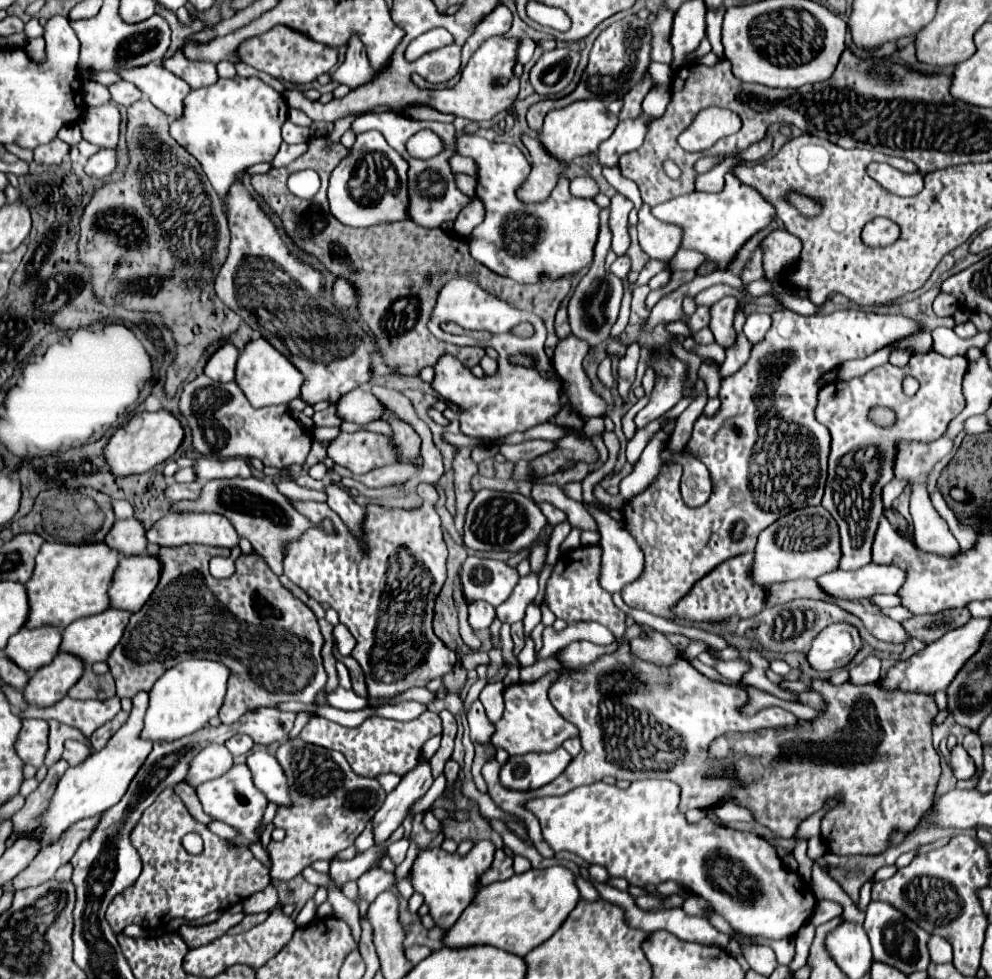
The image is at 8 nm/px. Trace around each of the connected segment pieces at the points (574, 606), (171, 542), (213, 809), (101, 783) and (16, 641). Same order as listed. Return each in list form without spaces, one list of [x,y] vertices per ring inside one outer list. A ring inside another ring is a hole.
[[[580,546],[576,550],[570,550],[566,554],[560,554],[558,564],[552,570],[552,576],[548,578],[546,586],[546,602],[550,610],[566,620],[566,622],[591,621],[598,622],[614,632],[616,638],[622,638],[626,624],[624,624],[624,612],[614,606],[612,596],[604,594],[600,586],[600,546]]]
[[[166,514],[146,532],[148,544],[176,548],[182,544],[210,544],[232,549],[239,536],[218,514]]]
[[[234,764],[226,774],[222,774],[220,778],[214,778],[210,782],[204,782],[196,788],[198,792],[198,798],[204,806],[204,812],[210,814],[212,818],[216,820],[222,820],[234,828],[240,830],[240,838],[234,840],[234,844],[240,844],[240,846],[248,846],[252,840],[256,840],[256,826],[264,814],[264,808],[268,804],[266,796],[254,786],[252,782],[252,776],[250,776],[250,770],[246,764]]]
[[[140,691],[132,698],[132,712],[128,722],[112,736],[106,748],[100,752],[94,752],[88,760],[84,760],[78,766],[70,766],[64,776],[58,782],[58,788],[54,796],[50,798],[50,804],[44,814],[38,816],[38,826],[34,832],[40,830],[40,850],[56,842],[62,832],[66,832],[72,824],[76,824],[82,818],[90,818],[94,814],[102,814],[110,806],[116,806],[122,796],[128,790],[128,784],[136,776],[138,768],[144,764],[146,756],[152,750],[152,742],[146,742],[140,738],[144,714],[148,707],[148,692]]]
[[[42,626],[38,630],[22,628],[18,634],[10,636],[4,656],[30,676],[44,664],[52,662],[54,654],[58,654],[60,640],[62,632],[54,630],[54,626]]]

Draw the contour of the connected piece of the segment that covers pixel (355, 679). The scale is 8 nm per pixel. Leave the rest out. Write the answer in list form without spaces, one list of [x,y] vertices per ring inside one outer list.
[[[340,656],[338,658],[350,672],[350,680],[352,680],[352,690],[358,694],[358,696],[366,696],[366,684],[364,684],[364,674],[362,674],[362,668],[358,666],[358,662],[352,658],[352,656]]]

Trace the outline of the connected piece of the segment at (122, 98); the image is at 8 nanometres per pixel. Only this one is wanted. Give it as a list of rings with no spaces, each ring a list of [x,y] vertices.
[[[116,82],[108,90],[112,94],[112,100],[116,104],[122,104],[122,106],[130,106],[142,98],[142,92],[130,82]]]

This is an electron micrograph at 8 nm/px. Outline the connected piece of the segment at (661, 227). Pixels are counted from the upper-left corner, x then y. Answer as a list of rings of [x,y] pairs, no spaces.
[[[646,204],[638,212],[638,226],[636,228],[638,228],[640,246],[648,256],[670,262],[670,258],[678,252],[678,240],[682,236],[682,230],[678,230],[676,226],[658,222],[650,214],[650,208]]]

